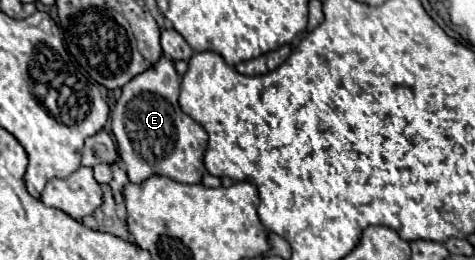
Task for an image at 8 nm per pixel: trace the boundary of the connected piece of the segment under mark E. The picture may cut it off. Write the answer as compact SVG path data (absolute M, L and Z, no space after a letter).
M162 57L152 69L124 85L110 121L122 167L132 183L142 183L152 175L164 175L178 183L200 183L206 171L204 153L208 147L208 133L180 109L178 97L180 75L168 57Z

